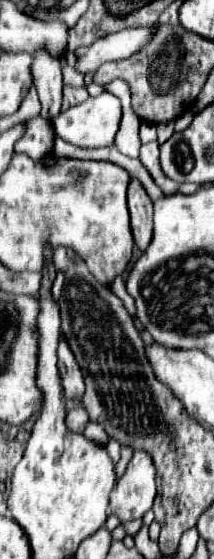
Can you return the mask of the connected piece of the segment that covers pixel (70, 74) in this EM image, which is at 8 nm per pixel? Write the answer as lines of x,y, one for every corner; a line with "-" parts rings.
67,52
61,54
59,60
62,67
63,81
65,85
73,87
86,87
84,83
84,76
79,74
73,67
69,67
66,61

